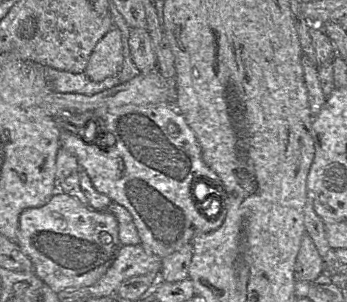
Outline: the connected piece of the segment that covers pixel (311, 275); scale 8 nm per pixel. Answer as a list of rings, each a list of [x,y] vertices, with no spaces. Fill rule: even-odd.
[[[305,233],[295,262],[294,275],[297,281],[313,283],[325,271],[325,263],[310,236]]]

